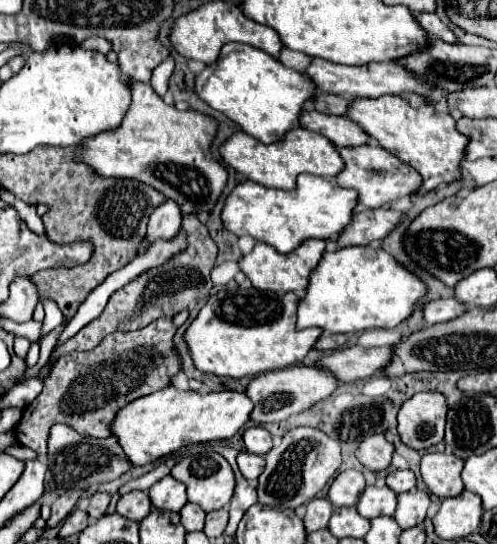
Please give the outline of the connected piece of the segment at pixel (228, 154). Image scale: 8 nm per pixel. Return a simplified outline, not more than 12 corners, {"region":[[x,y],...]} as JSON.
{"region":[[303,129],[263,145],[239,131],[223,161],[285,191],[297,175],[337,177],[345,165],[325,135]]}

